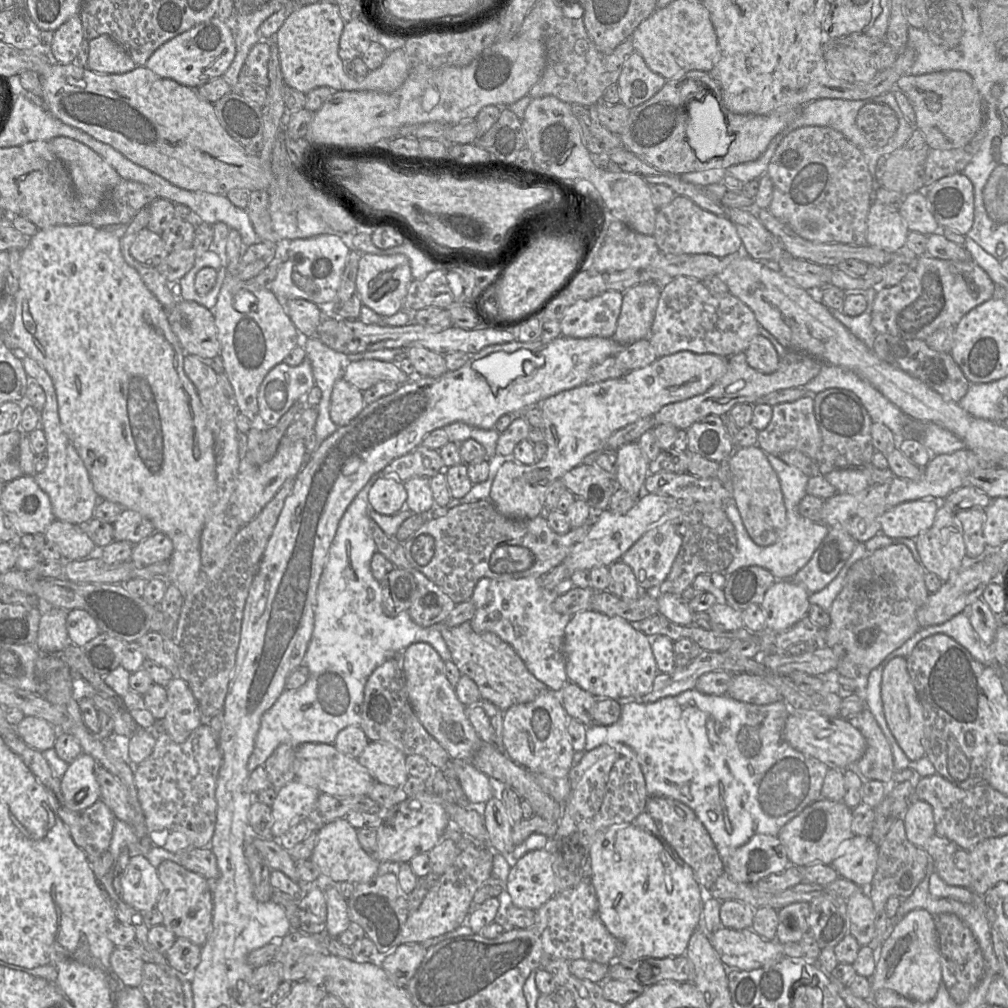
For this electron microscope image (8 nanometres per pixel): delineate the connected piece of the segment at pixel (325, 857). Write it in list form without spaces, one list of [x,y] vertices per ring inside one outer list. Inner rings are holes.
[[[346,817],[335,819],[318,829],[311,861],[321,873],[322,885],[339,882],[354,884],[366,882],[378,874],[380,866],[380,861],[362,848],[358,840],[357,829],[346,820]]]

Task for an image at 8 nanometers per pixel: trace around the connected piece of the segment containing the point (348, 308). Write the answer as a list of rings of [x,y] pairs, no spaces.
[[[350,250],[336,297],[329,306],[324,307],[325,317],[358,319],[362,303],[356,289],[356,275],[363,254],[360,250]]]

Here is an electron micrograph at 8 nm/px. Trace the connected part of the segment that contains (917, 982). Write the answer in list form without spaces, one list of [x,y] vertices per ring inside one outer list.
[[[925,909],[912,910],[897,922],[883,943],[880,958],[871,977],[872,994],[880,989],[890,989],[910,1000],[925,1003],[936,996],[941,980],[941,955],[934,916]]]

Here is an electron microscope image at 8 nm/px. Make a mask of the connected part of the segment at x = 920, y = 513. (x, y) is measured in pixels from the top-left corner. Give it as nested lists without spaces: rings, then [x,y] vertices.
[[[924,498],[893,507],[879,517],[881,533],[891,538],[916,538],[932,526],[940,501]]]

